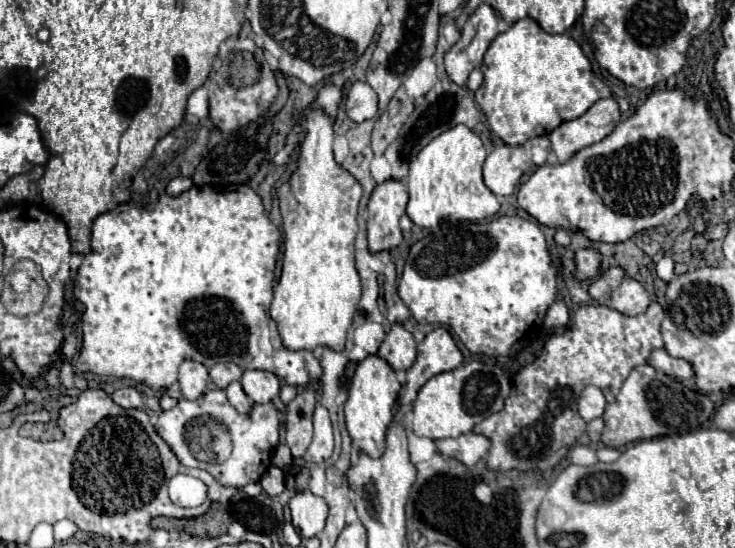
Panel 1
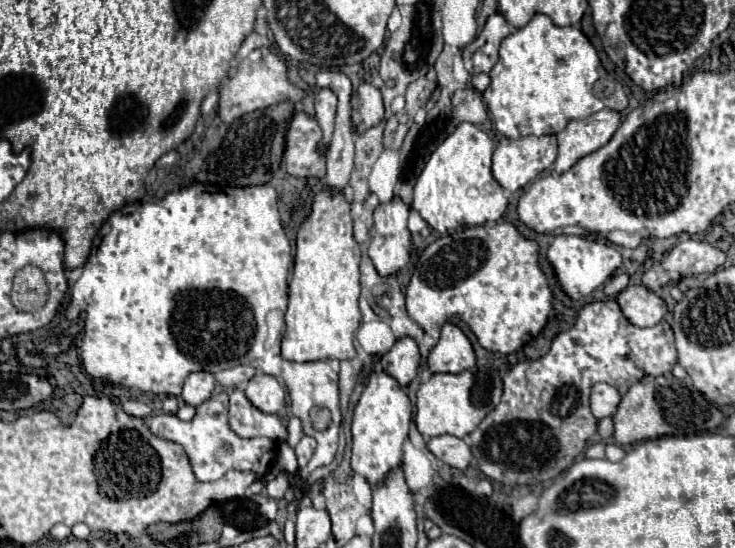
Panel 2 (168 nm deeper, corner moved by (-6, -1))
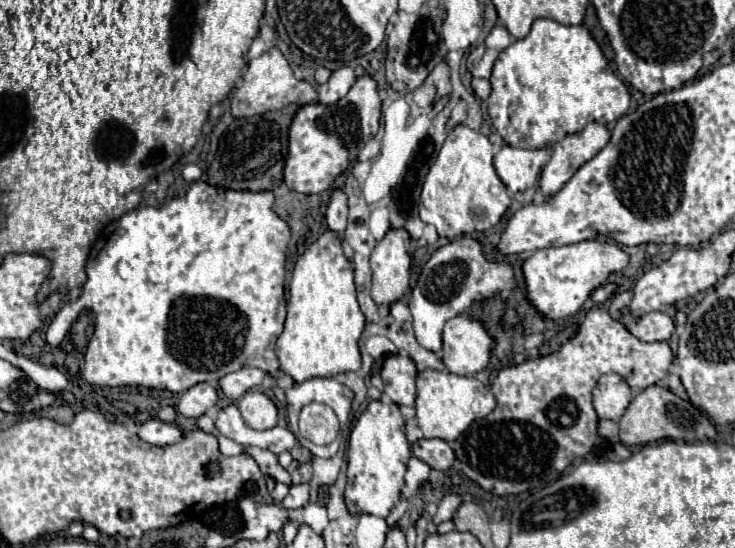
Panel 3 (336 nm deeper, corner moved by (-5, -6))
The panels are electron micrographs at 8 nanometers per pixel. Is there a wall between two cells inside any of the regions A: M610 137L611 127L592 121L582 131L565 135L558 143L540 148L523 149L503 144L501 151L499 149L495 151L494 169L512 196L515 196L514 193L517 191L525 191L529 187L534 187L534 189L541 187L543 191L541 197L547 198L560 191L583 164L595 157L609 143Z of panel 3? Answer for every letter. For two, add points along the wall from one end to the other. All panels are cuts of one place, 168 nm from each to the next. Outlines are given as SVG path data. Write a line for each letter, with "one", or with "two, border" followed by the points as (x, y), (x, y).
A: two, border (553, 144), (552, 153), (540, 171), (537, 186)

